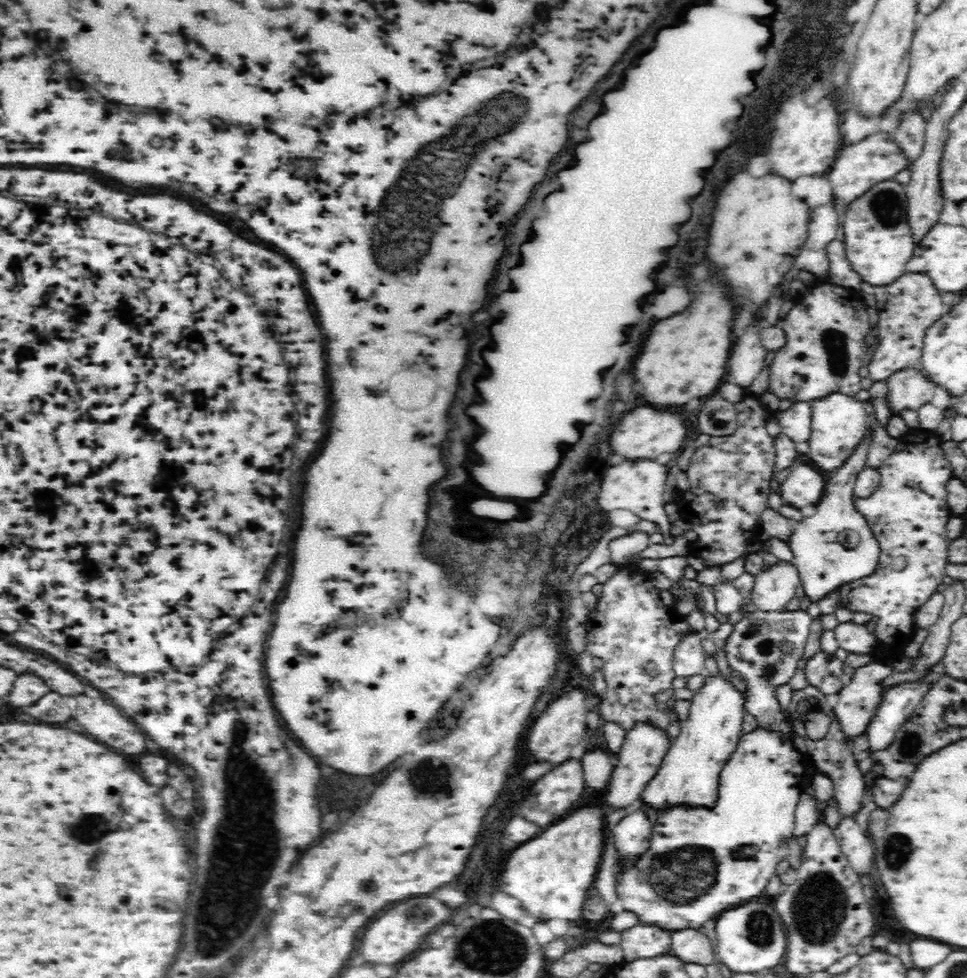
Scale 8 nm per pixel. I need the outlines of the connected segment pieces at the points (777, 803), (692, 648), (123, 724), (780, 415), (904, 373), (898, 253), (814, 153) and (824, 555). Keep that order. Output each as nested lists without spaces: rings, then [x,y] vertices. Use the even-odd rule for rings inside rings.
[[[758,726],[743,734],[721,773],[724,778],[728,776],[728,782],[732,782],[736,798],[728,802],[724,794],[718,794],[718,800],[712,808],[686,806],[686,803],[662,805],[656,814],[656,825],[653,826],[654,832],[648,850],[634,860],[619,862],[615,891],[624,906],[623,911],[635,914],[642,926],[659,928],[668,933],[688,928],[698,930],[704,926],[706,920],[715,919],[732,906],[748,903],[752,898],[764,894],[770,878],[776,874],[778,862],[783,859],[778,858],[778,846],[795,836],[794,810],[798,804],[798,796],[803,791],[805,770],[805,754],[782,731],[772,732]]]
[[[690,632],[676,646],[673,663],[675,678],[689,678],[705,672],[706,653],[701,638],[699,634]]]
[[[78,696],[78,722],[84,726],[84,730],[88,734],[92,734],[100,742],[112,746],[118,754],[142,754],[146,750],[144,734],[128,718],[124,718],[118,708],[110,706],[102,698],[92,700],[92,698],[86,698],[86,696]]]
[[[796,402],[788,410],[773,413],[781,430],[796,443],[806,442],[811,435],[811,403]]]
[[[919,368],[900,370],[886,381],[885,404],[893,415],[920,410],[934,398],[935,384],[925,378]]]
[[[886,180],[847,206],[844,218],[846,260],[861,282],[872,286],[888,286],[906,272],[906,262],[914,256],[916,242],[912,228],[908,226],[909,201],[906,186]]]
[[[828,95],[828,98],[822,98],[814,104],[814,108],[808,108],[804,104],[804,98],[794,96],[780,106],[776,114],[776,132],[766,154],[770,174],[788,178],[788,182],[794,182],[794,178],[800,178],[804,174],[816,174],[822,170],[829,172],[841,144],[839,124],[842,118],[832,97]]]
[[[871,432],[855,454],[846,460],[842,468],[826,478],[825,491],[820,502],[808,513],[798,516],[793,531],[789,534],[789,545],[794,553],[793,562],[798,567],[802,588],[810,602],[820,602],[834,589],[866,578],[876,572],[880,564],[880,543],[868,525],[868,521],[854,506],[854,486],[858,473],[866,466]]]

